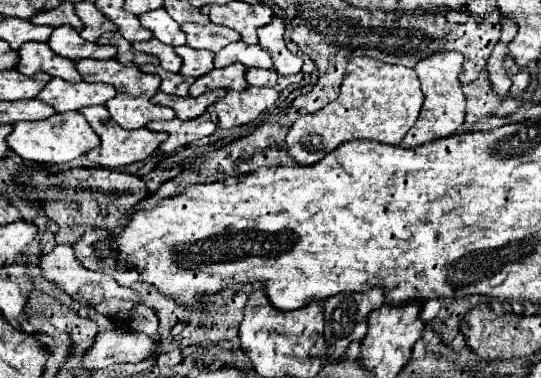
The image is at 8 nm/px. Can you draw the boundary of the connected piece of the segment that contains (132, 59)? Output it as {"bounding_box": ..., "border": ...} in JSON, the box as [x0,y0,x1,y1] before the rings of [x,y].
{"bounding_box":[96,33,156,67],"border":[[[104,33],[96,43],[100,43],[100,45],[114,45],[114,47],[118,49],[116,59],[118,59],[122,65],[134,65],[134,67],[142,67],[142,65],[146,65],[146,63],[156,65],[156,57],[150,57],[148,53],[134,51],[132,45],[130,45],[120,33]]]}

